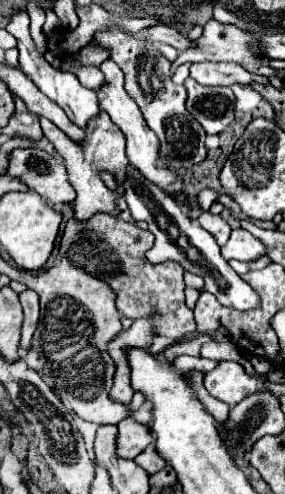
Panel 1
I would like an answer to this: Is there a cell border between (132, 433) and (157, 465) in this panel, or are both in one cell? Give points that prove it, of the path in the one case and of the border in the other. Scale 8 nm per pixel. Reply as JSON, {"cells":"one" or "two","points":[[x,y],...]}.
{"cells":"two","points":[[133,460],[136,456],[139,456],[150,444],[153,444]]}

